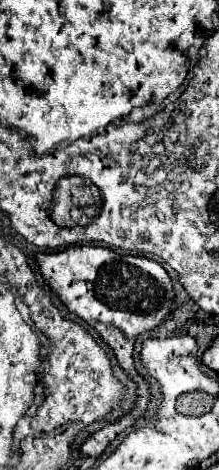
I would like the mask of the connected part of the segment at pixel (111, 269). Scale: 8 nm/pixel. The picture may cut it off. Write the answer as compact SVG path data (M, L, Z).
M76 246L56 254L38 252L34 258L44 276L44 282L60 296L62 304L70 312L74 312L80 320L90 324L100 334L100 338L114 350L120 368L134 380L138 388L136 392L138 398L134 402L134 408L128 414L124 414L114 424L108 424L102 430L94 432L82 442L86 444L86 450L90 450L90 454L102 454L110 444L110 440L114 440L116 434L122 432L126 426L134 424L146 410L150 398L148 382L142 376L138 376L138 372L134 370L132 348L138 334L152 330L154 326L158 326L168 318L170 308L174 304L172 302L174 290L172 290L170 276L158 262L150 258L120 256L100 246Z

